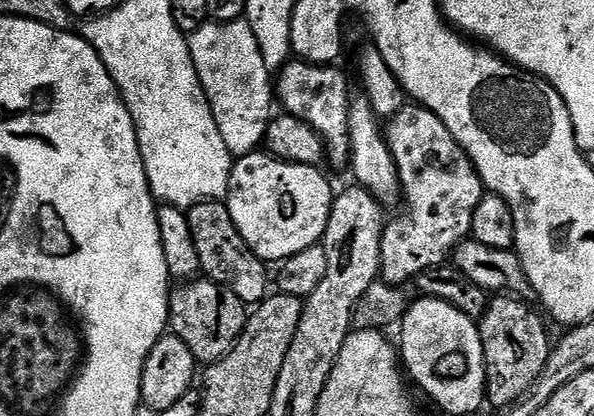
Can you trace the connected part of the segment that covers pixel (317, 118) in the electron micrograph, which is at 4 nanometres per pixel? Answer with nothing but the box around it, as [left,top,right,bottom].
[275,59,350,169]

